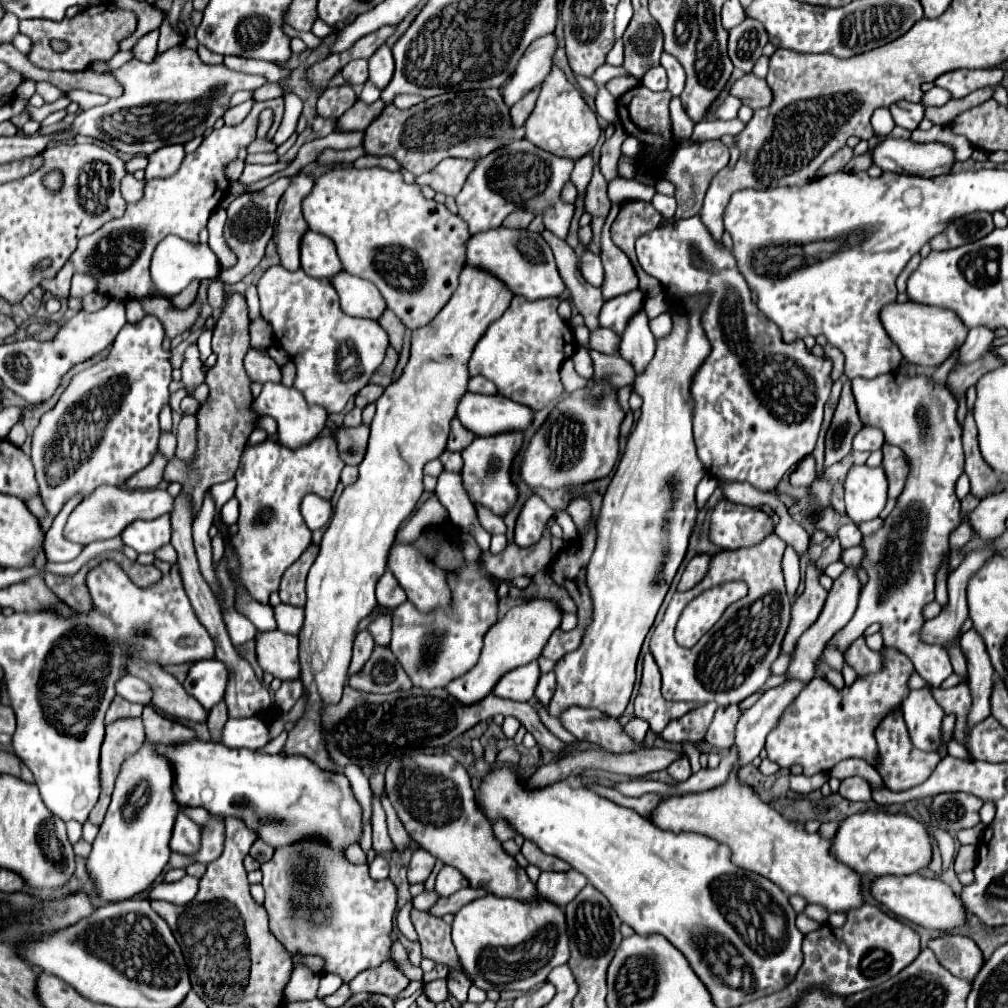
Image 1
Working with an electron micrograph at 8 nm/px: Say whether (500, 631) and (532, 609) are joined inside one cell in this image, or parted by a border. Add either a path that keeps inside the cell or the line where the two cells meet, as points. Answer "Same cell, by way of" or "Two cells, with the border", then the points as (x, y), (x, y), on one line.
Same cell, by way of (519, 628)

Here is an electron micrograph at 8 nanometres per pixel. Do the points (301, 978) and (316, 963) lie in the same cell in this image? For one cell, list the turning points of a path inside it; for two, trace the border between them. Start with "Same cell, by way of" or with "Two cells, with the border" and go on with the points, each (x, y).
Two cells, with the border (294, 967), (295, 964), (297, 964), (297, 962), (305, 962), (305, 964), (307, 964), (307, 966), (309, 966), (311, 970), (320, 974)

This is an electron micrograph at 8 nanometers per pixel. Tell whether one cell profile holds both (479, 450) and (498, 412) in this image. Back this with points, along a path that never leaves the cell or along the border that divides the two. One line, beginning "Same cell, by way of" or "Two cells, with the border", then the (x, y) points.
Two cells, with the border (476, 437), (487, 437), (495, 434), (504, 434), (505, 432), (523, 431)

